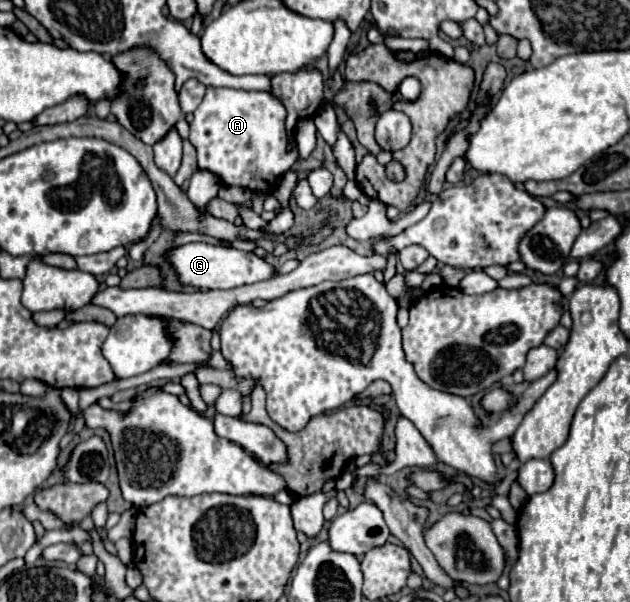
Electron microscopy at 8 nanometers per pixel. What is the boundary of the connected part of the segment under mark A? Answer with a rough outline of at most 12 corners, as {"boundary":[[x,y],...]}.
{"boundary":[[210,86],[198,168],[272,194],[298,162],[270,92]]}

